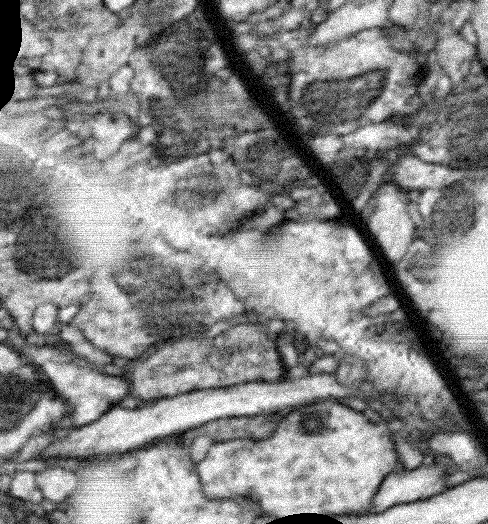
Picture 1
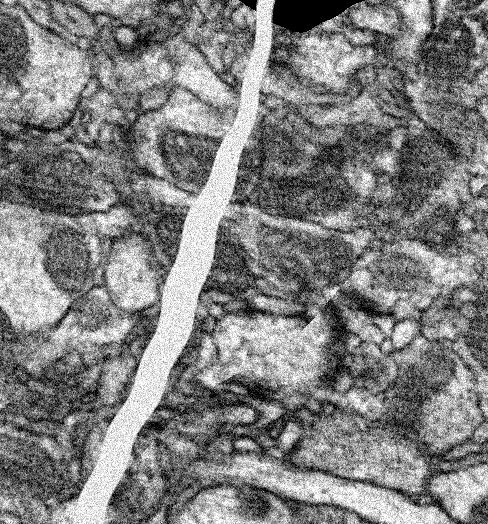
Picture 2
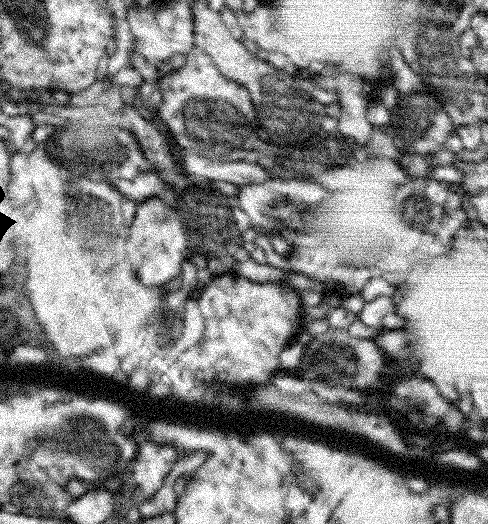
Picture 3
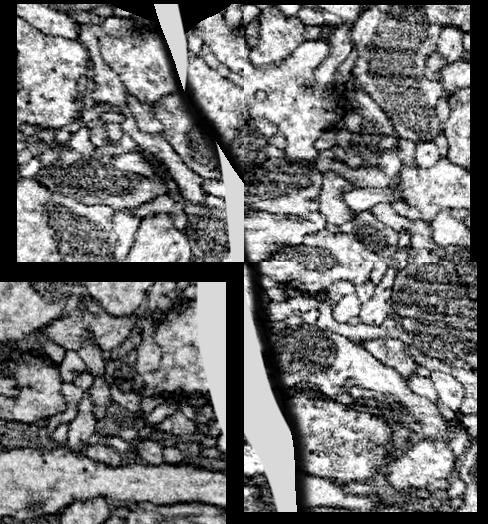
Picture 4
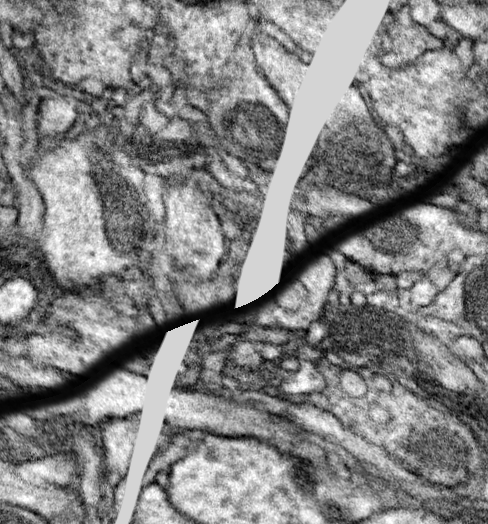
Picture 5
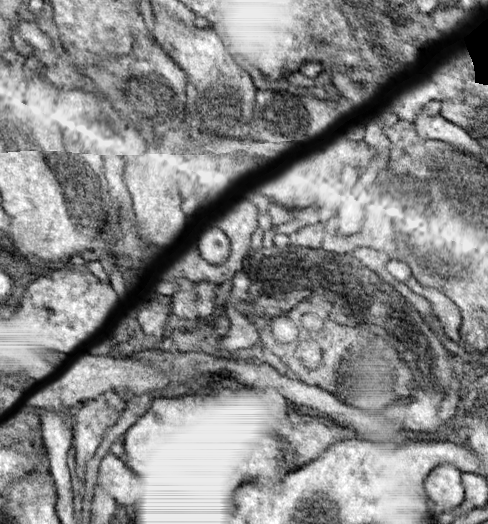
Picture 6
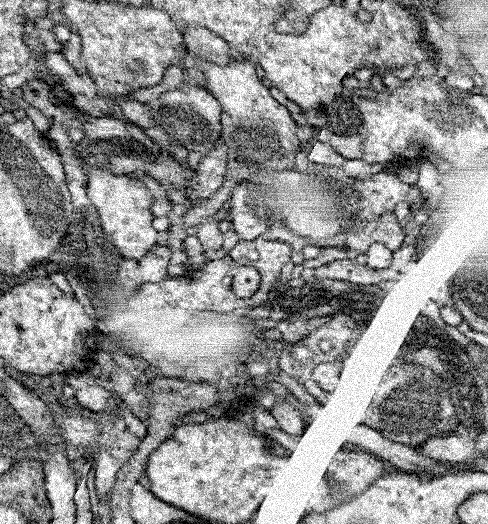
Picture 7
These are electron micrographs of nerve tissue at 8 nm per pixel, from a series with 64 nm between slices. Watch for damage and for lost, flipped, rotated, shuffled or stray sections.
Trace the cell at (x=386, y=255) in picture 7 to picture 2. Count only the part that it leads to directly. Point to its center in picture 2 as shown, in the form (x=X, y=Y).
(x=405, y=332)

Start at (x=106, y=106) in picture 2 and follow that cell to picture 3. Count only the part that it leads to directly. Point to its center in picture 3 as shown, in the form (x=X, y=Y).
(x=115, y=105)

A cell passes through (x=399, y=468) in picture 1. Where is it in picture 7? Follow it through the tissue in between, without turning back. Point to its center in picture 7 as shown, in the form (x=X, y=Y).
(x=225, y=470)

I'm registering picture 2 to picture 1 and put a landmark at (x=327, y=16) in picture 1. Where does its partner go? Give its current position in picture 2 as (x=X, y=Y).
(x=221, y=76)

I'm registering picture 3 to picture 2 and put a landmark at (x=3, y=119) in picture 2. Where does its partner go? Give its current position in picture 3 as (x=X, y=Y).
(x=26, y=81)

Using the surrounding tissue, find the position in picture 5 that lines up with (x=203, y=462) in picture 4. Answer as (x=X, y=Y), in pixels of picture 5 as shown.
(x=262, y=399)

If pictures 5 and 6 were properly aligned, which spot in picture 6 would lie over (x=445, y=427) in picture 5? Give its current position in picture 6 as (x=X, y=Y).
(x=372, y=353)

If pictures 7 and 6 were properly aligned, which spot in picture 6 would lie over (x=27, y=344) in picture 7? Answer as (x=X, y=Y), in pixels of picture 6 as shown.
(x=56, y=324)

